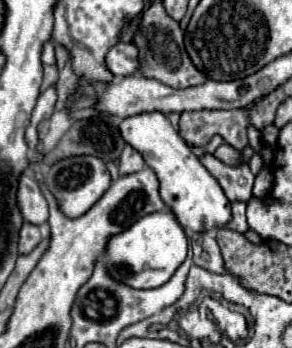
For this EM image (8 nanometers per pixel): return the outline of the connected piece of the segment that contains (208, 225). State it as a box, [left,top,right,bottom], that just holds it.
[119,111,233,233]

